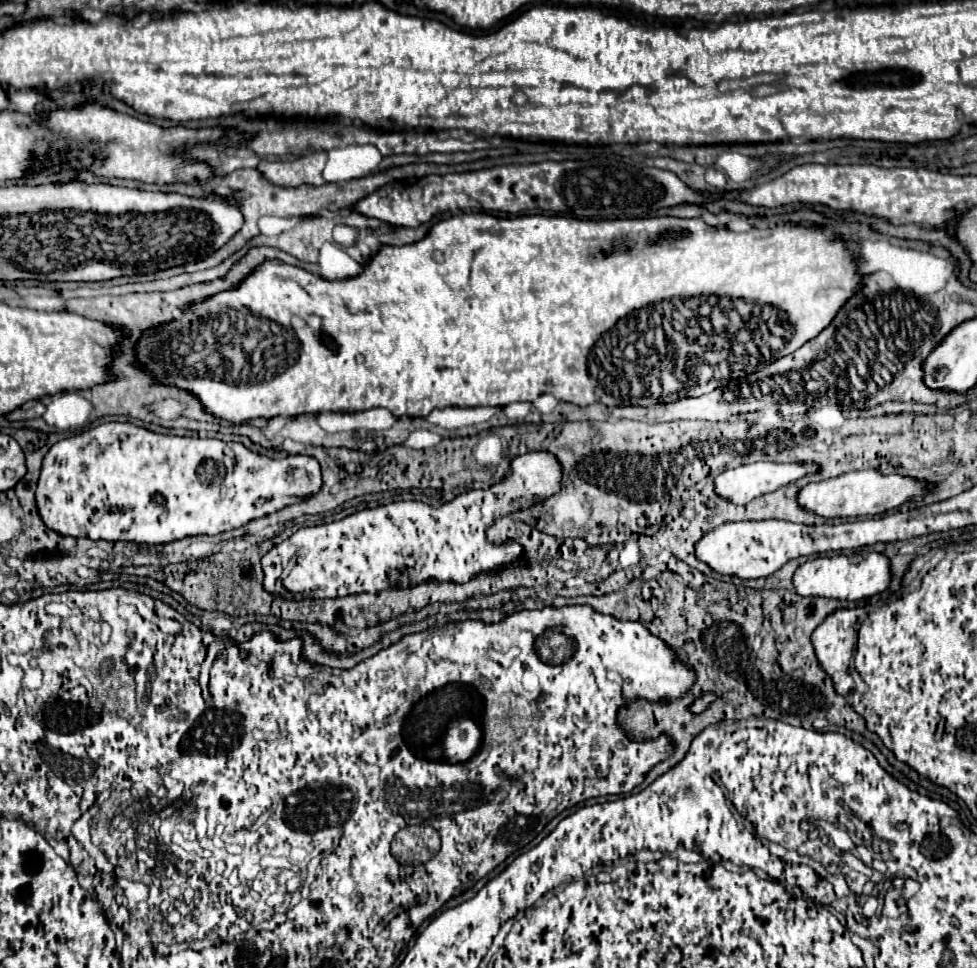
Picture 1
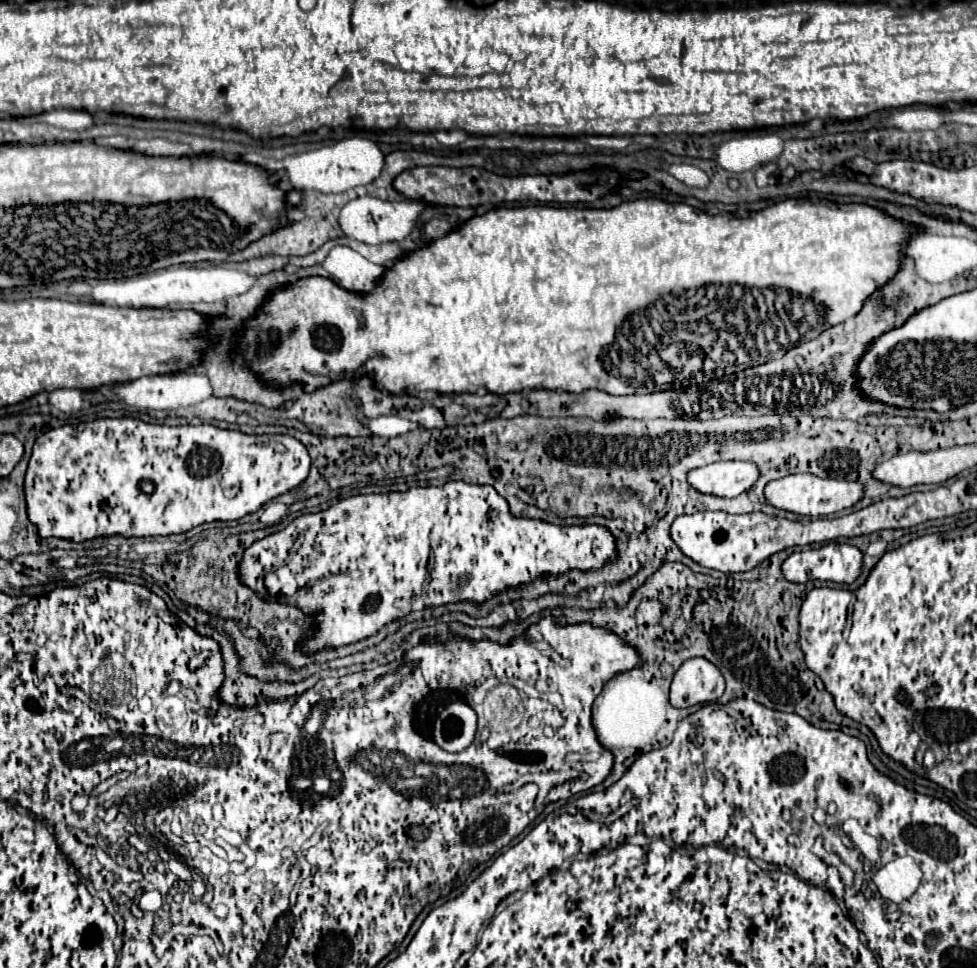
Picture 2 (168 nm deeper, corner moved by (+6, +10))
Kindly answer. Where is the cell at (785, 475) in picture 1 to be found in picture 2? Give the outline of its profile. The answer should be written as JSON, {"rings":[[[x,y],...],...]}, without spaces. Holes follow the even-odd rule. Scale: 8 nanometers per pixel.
{"rings":[[[731,460],[715,462],[687,472],[687,482],[701,494],[735,498],[741,492],[749,490],[759,476],[759,470],[753,462]]]}

